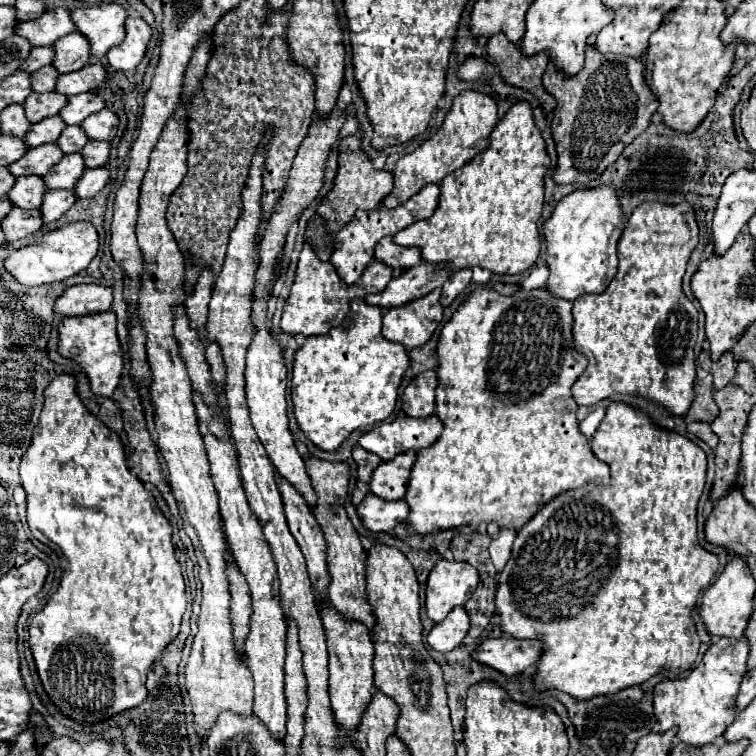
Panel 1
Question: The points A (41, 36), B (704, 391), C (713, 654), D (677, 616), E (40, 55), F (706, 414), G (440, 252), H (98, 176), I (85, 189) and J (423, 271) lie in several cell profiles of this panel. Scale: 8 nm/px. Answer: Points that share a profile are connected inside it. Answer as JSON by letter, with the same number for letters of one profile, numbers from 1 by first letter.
{"A":1,"B":2,"C":3,"D":4,"E":5,"F":2,"G":6,"H":7,"I":7,"J":8}

